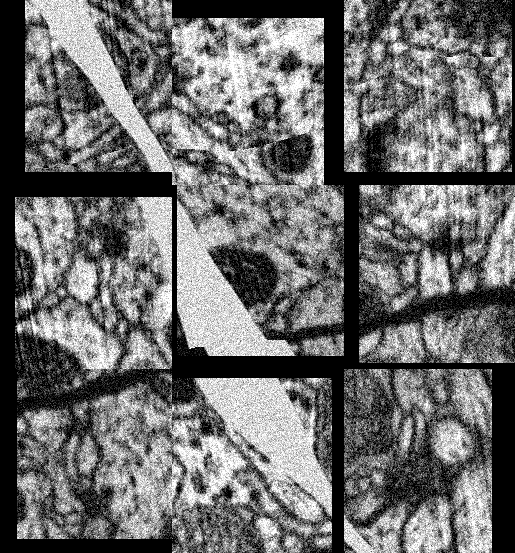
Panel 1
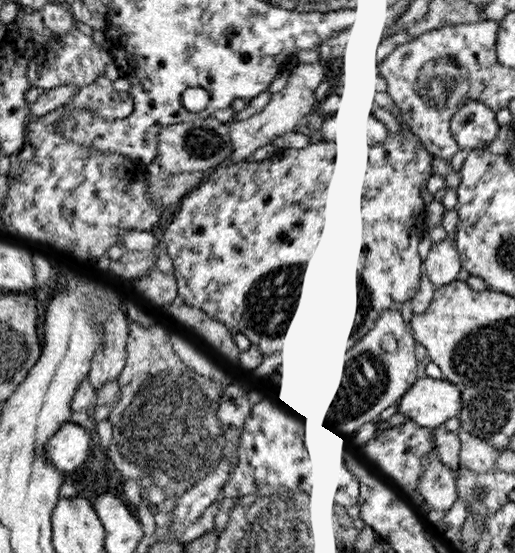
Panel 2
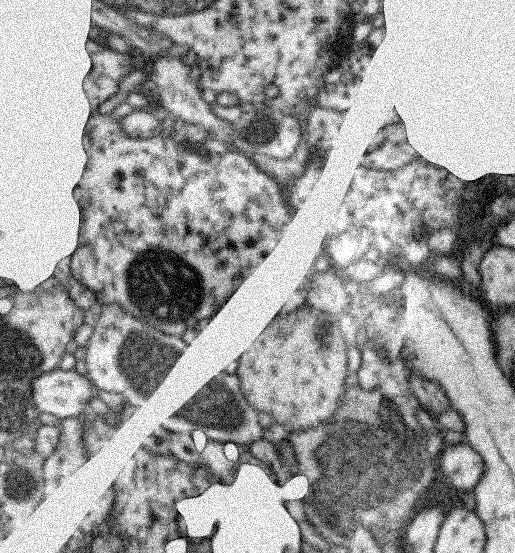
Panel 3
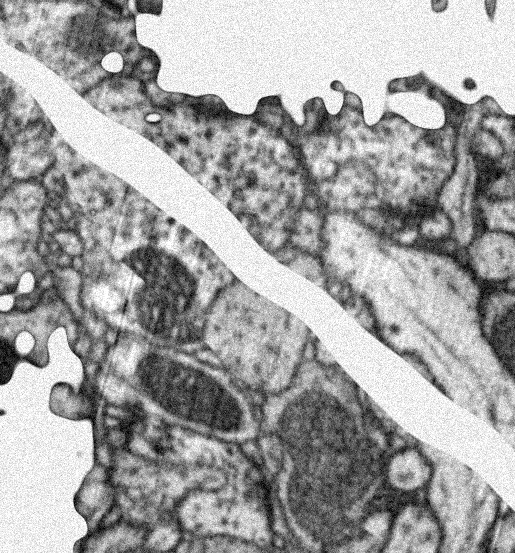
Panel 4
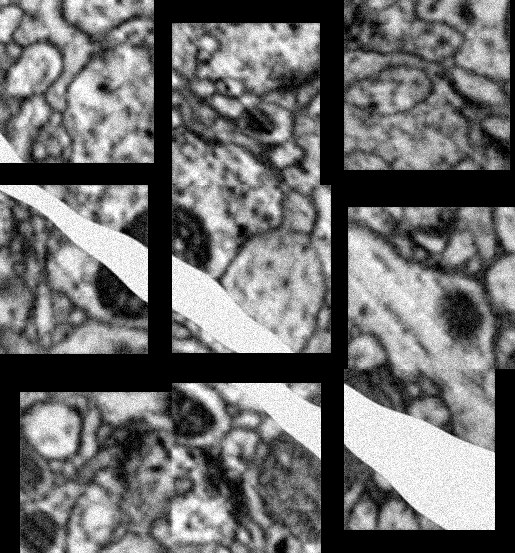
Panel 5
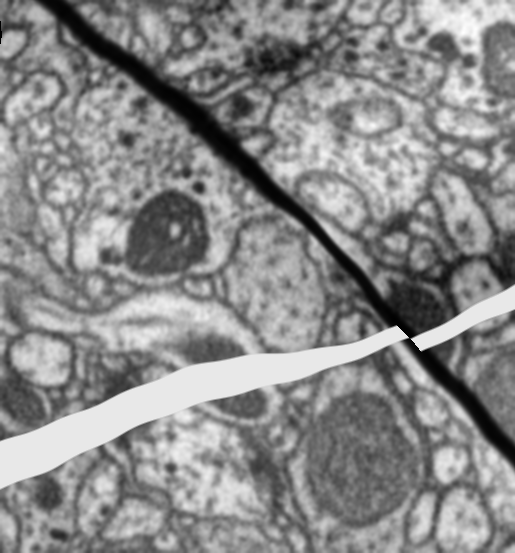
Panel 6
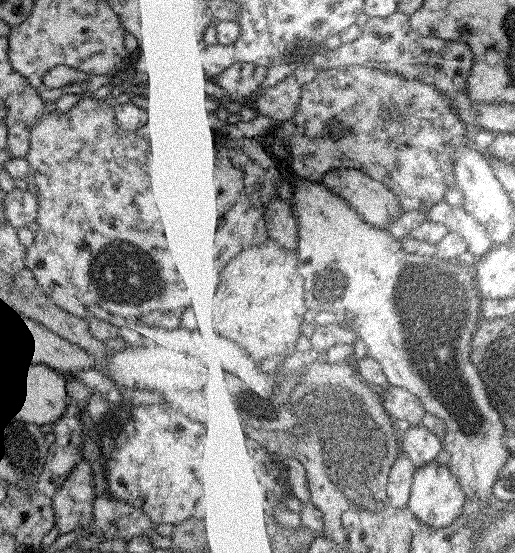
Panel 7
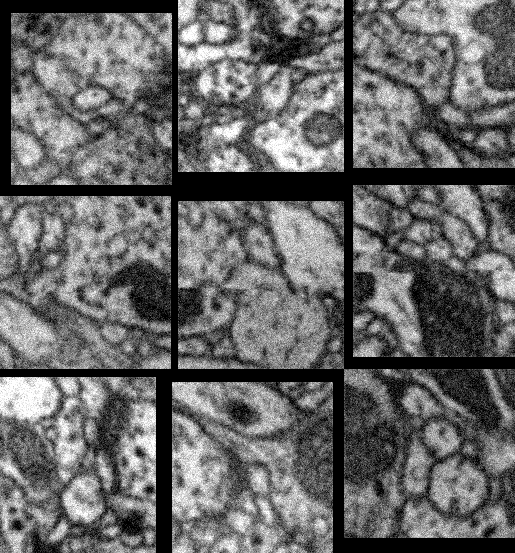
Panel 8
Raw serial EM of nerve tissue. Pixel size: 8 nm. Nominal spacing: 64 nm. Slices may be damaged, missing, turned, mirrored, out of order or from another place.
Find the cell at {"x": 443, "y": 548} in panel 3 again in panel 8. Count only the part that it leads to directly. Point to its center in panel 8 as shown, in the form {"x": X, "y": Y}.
{"x": 457, "y": 486}

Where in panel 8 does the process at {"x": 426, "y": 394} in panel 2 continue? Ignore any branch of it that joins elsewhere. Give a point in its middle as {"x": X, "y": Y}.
{"x": 21, "y": 393}

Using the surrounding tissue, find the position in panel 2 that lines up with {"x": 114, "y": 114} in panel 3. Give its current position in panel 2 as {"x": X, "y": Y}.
{"x": 389, "y": 119}

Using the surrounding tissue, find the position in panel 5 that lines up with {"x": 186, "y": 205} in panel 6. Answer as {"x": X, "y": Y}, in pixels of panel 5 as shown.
{"x": 182, "y": 221}

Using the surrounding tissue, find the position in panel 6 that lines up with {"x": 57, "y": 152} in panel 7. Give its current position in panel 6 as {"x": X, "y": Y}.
{"x": 105, "y": 123}

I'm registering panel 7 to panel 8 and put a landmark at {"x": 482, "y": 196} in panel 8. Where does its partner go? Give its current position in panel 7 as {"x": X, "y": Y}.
{"x": 502, "y": 194}

